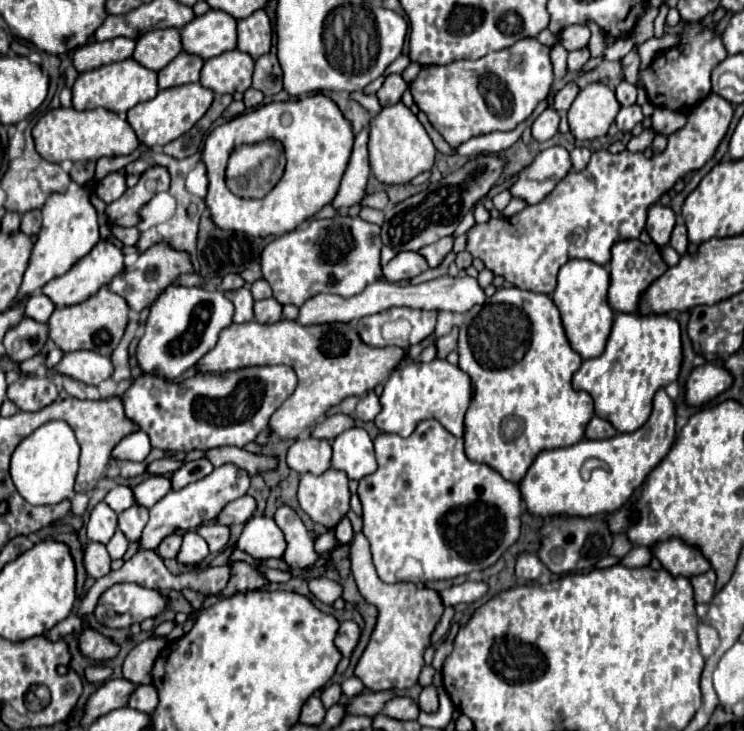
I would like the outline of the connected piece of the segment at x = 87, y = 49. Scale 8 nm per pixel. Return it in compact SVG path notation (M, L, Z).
M112 38L104 42L88 42L74 52L74 66L78 72L94 70L112 62L126 60L134 54L136 42L132 38Z

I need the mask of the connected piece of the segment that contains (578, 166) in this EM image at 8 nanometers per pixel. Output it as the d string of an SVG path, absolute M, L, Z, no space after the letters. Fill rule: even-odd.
M574 148L574 150L570 152L570 158L572 158L572 168L578 172L578 170L582 170L582 168L588 164L588 160L590 160L590 150L588 150L588 148Z

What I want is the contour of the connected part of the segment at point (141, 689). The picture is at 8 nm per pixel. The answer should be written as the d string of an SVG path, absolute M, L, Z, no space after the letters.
M148 684L148 686L138 686L138 688L132 692L128 706L134 708L134 710L140 710L140 712L150 714L150 712L158 706L156 688L150 686L150 684Z

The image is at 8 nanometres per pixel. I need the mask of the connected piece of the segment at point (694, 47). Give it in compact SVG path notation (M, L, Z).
M692 24L682 34L682 42L656 56L652 64L640 74L640 84L646 88L650 102L658 108L670 108L680 112L690 112L700 100L710 94L710 74L728 56L722 40L714 36L714 26L704 28L702 24Z

